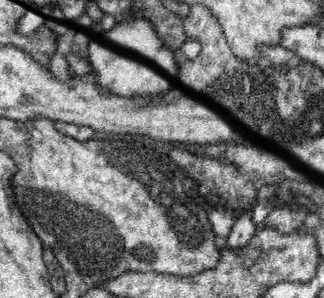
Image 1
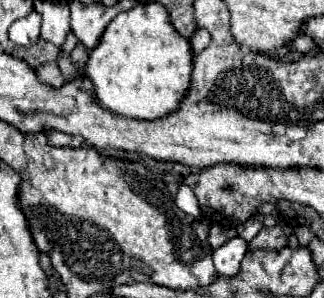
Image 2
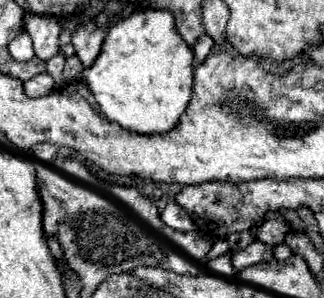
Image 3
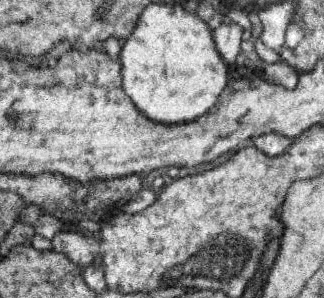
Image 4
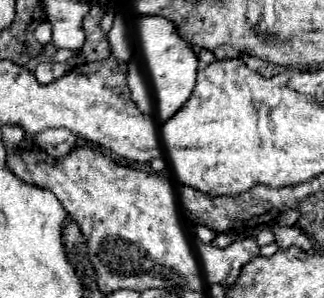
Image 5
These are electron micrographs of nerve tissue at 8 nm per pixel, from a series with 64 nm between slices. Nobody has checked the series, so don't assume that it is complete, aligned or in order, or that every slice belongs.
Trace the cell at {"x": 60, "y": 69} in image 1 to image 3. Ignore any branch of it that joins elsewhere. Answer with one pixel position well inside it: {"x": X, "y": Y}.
{"x": 43, "y": 84}

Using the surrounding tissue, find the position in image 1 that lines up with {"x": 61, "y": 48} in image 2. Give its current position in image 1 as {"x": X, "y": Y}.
{"x": 67, "y": 36}

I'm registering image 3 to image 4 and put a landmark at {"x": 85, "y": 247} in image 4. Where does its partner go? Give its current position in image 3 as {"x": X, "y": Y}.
{"x": 231, "y": 260}

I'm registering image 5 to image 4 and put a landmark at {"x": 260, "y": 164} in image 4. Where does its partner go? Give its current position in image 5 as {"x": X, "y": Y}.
{"x": 74, "y": 159}

